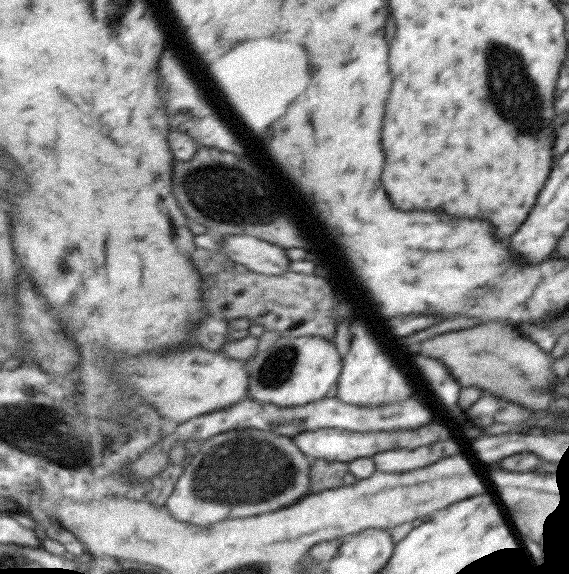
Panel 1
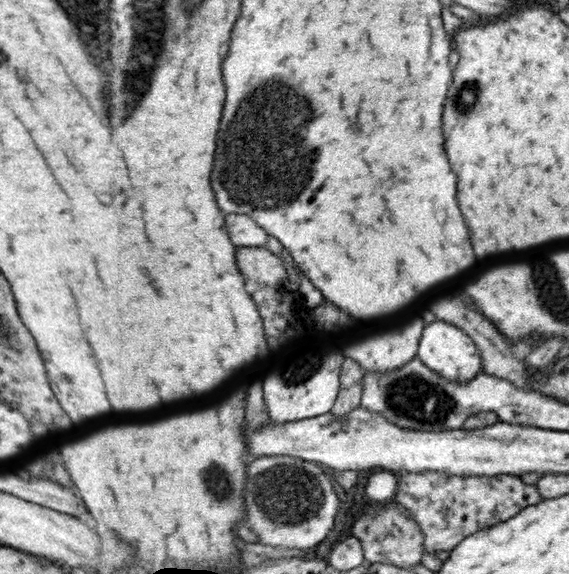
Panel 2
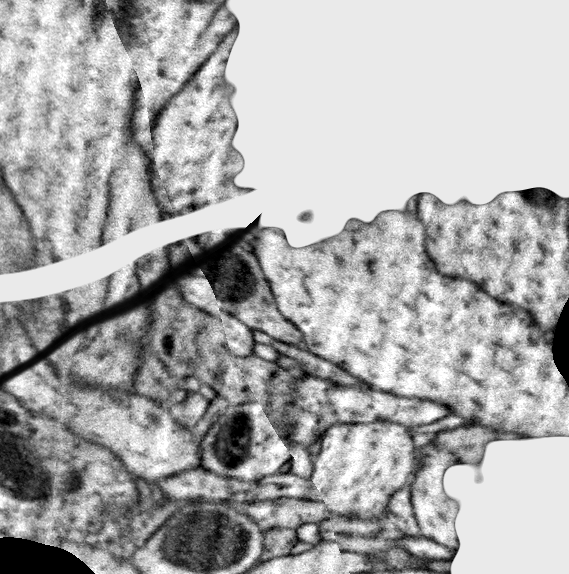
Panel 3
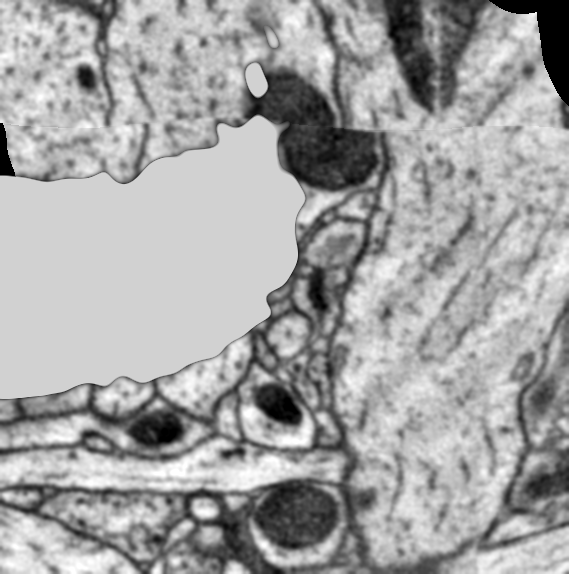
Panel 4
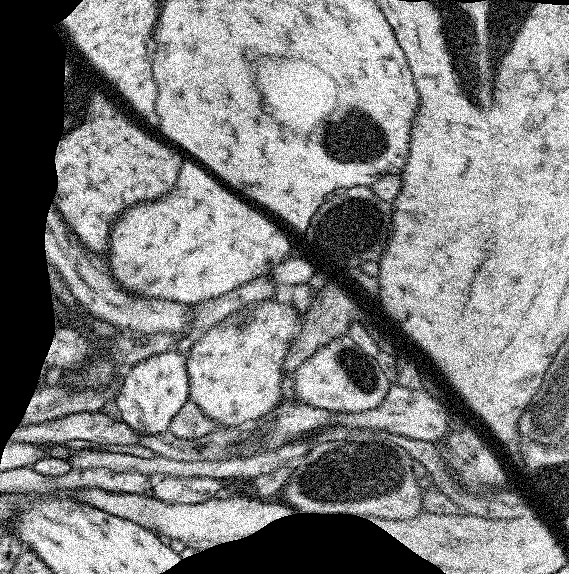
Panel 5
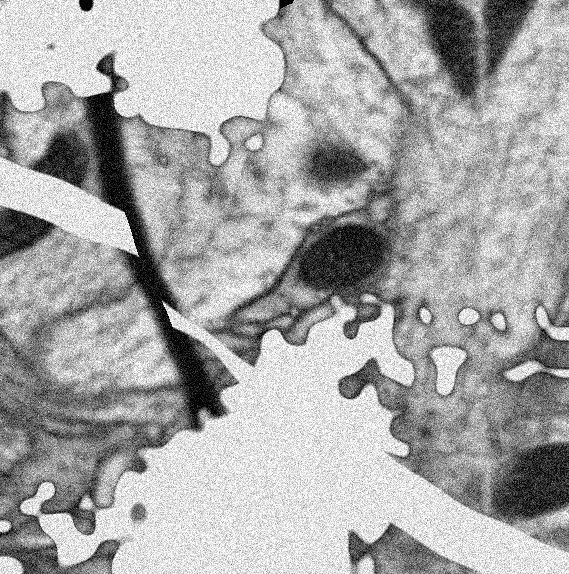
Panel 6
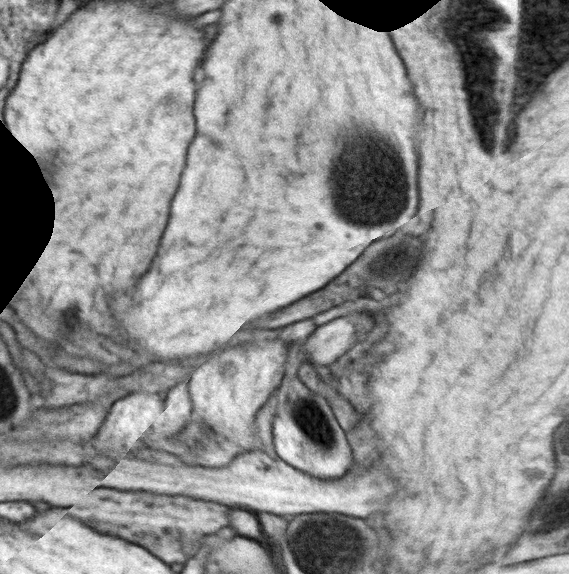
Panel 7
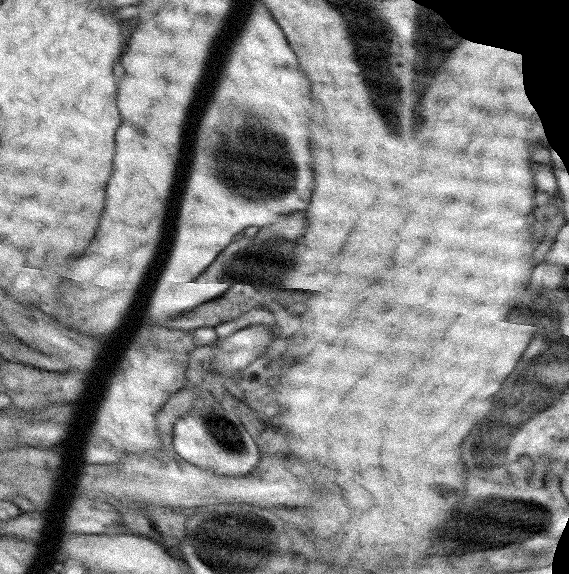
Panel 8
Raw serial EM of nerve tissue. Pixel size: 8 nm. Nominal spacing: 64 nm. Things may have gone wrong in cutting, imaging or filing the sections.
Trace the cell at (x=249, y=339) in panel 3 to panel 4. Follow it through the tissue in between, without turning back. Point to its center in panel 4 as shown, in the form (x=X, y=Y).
(x=287, y=335)

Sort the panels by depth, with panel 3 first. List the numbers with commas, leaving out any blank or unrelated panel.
3, 1, 6, 5, 8, 7, 4, 2

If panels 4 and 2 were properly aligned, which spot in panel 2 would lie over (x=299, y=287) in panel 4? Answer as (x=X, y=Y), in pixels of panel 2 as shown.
(x=301, y=319)

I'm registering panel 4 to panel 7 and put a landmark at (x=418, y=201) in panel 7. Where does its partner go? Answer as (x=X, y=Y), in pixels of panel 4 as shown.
(x=387, y=159)

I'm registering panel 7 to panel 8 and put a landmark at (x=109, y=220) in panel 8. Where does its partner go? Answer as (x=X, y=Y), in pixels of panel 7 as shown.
(x=172, y=238)

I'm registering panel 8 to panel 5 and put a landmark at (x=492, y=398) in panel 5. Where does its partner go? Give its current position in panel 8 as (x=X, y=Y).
(x=429, y=419)

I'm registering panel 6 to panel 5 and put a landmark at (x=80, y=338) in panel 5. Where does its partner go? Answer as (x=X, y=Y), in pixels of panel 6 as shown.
(x=32, y=434)

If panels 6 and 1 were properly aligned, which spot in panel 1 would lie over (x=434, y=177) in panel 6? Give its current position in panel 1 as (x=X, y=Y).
(x=137, y=122)

